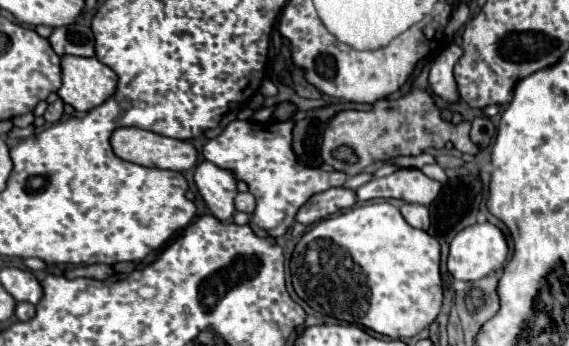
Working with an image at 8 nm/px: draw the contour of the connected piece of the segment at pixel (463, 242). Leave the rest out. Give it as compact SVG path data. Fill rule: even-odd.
M488 221L477 222L473 226L467 226L465 230L461 230L461 234L453 238L447 268L451 276L457 280L481 280L483 276L499 270L505 264L507 252L509 252L509 246L507 246L507 238L503 230L499 230L497 226L489 224Z

